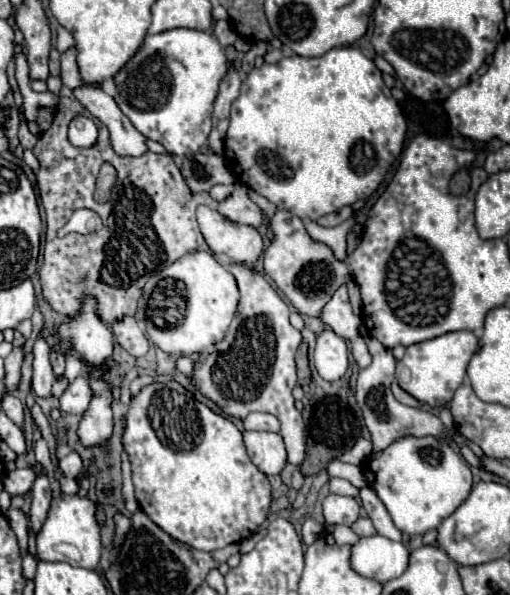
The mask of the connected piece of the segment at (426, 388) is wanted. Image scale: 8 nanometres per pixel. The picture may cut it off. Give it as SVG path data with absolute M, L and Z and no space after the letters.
M471 331L445 333L441 337L417 345L409 345L405 357L397 361L395 379L403 391L413 395L423 405L429 405L433 409L443 409L449 405L453 393L463 383L467 363L471 361L477 347L479 347L479 339Z

